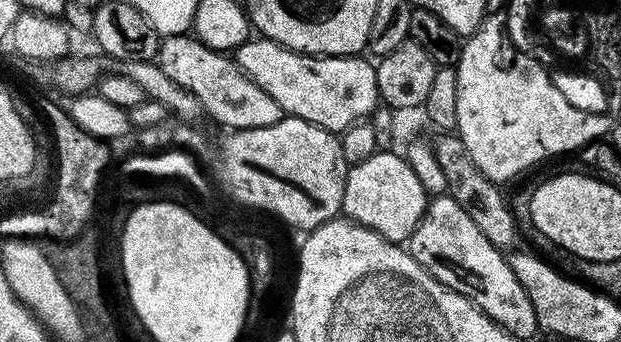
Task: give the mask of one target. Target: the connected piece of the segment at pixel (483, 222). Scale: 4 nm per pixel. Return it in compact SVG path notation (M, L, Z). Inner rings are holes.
M439 134L439 137L433 140L433 147L447 183L446 195L451 196L457 206L461 206L465 214L469 214L469 218L473 218L477 230L481 230L481 234L485 234L485 238L489 238L495 248L514 249L515 216L507 209L507 200L499 189L502 187L485 174L481 174L477 162L469 158L469 150L465 150L465 142L458 134Z

